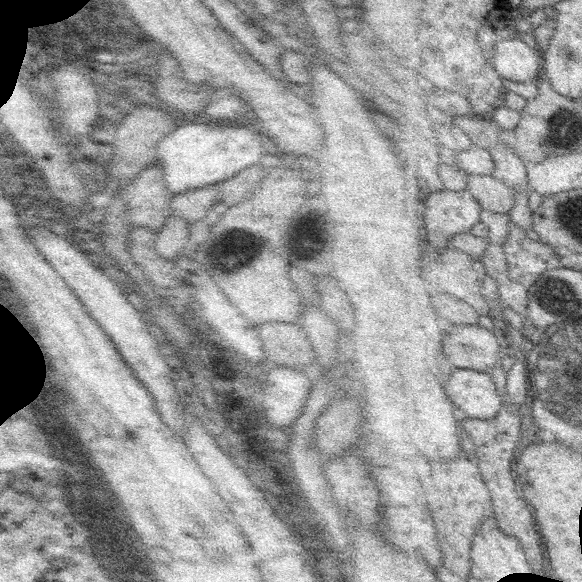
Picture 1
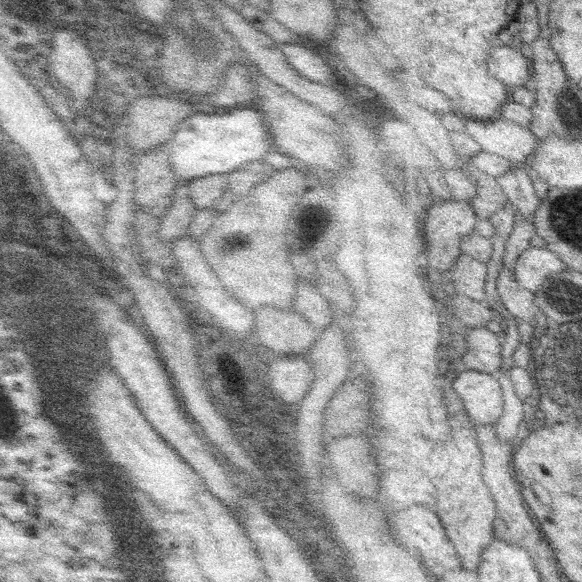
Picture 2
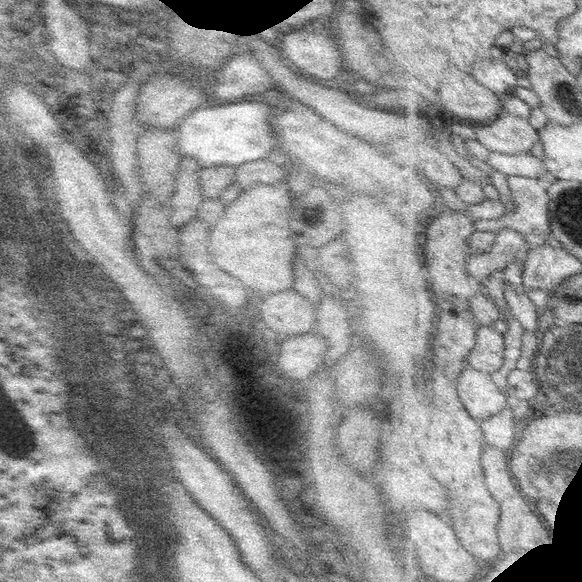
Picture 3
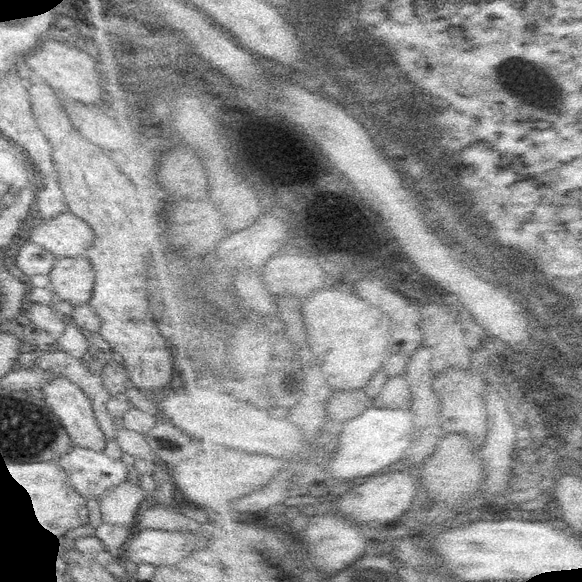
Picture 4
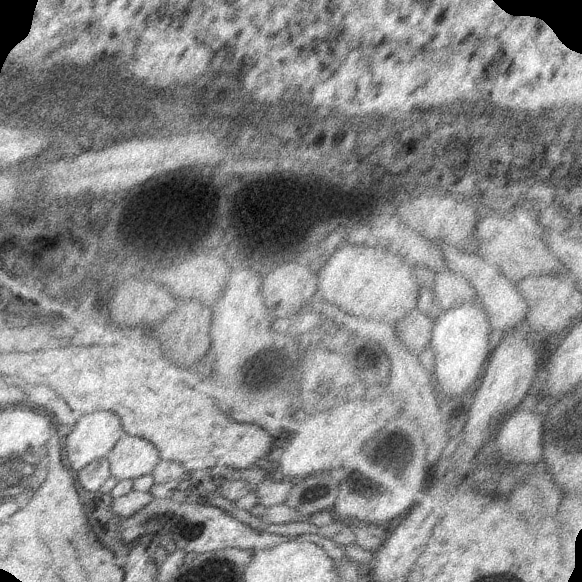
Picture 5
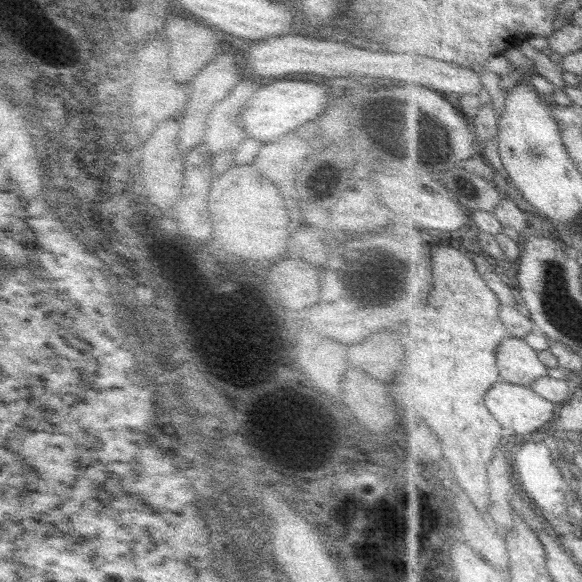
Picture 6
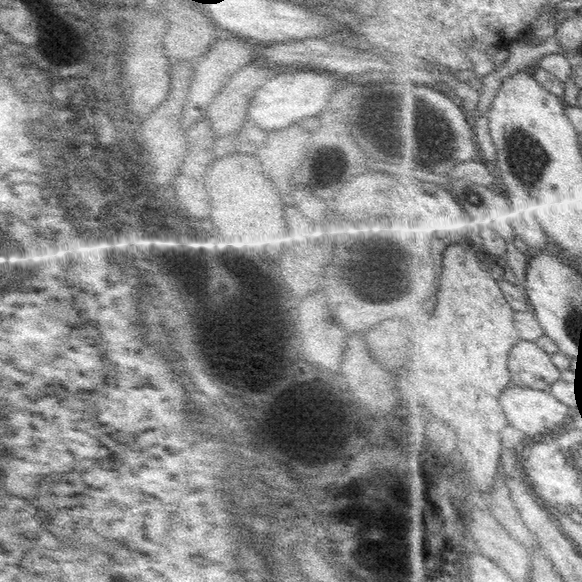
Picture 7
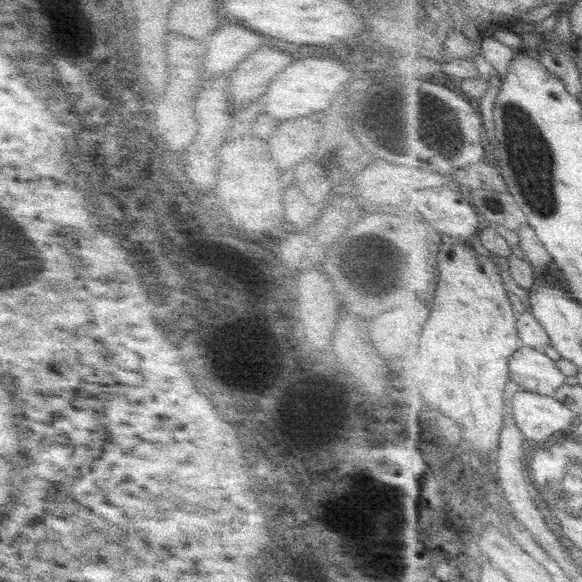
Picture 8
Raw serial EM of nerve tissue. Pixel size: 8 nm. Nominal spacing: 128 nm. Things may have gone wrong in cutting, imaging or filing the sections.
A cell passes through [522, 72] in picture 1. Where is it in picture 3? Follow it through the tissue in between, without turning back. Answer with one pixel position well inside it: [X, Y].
[494, 74]

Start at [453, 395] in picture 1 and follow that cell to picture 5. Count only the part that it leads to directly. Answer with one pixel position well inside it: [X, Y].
[92, 437]

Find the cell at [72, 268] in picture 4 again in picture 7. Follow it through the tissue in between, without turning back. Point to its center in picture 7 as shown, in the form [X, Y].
[530, 366]

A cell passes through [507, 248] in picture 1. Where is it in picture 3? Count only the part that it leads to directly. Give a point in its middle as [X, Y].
[545, 268]

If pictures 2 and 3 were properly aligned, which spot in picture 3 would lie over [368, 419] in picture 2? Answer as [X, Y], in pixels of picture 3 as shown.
[366, 409]

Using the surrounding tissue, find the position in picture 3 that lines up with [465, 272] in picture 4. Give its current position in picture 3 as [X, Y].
[123, 270]

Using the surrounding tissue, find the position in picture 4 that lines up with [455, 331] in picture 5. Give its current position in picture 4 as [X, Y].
[367, 440]

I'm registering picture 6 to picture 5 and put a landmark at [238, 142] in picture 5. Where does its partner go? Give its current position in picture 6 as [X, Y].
[189, 403]

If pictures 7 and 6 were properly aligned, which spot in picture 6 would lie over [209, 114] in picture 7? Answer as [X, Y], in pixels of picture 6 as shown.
[213, 113]

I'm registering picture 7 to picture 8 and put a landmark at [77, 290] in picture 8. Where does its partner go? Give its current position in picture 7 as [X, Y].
[81, 289]

